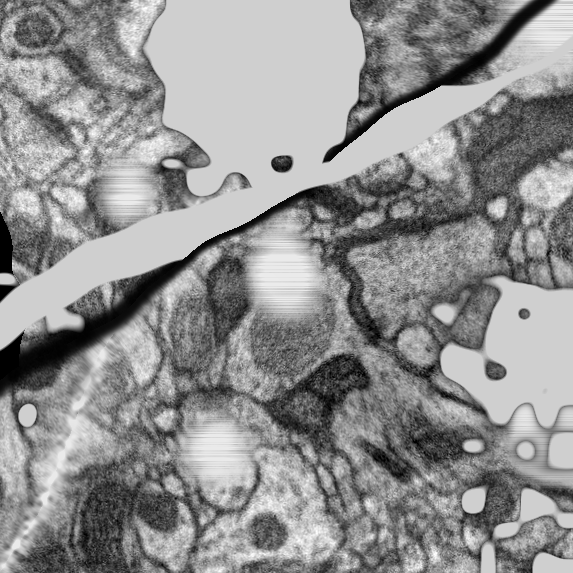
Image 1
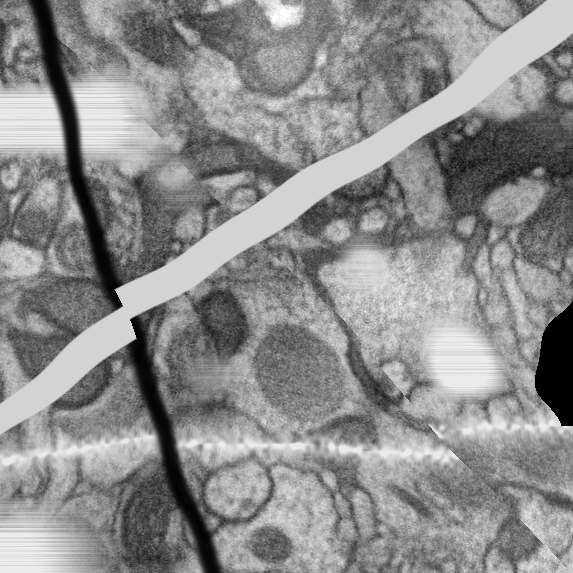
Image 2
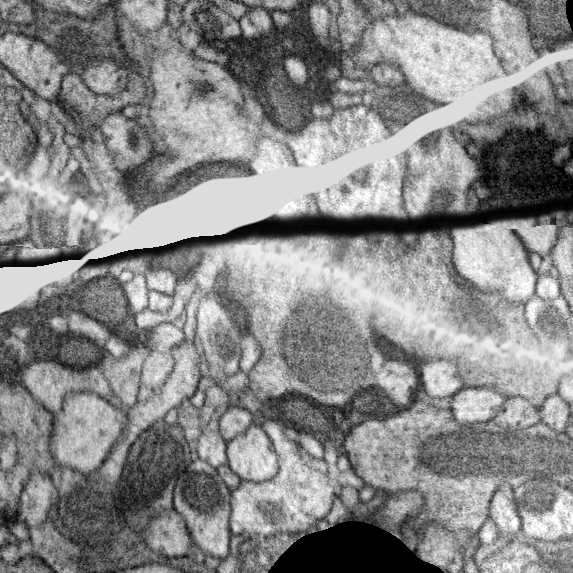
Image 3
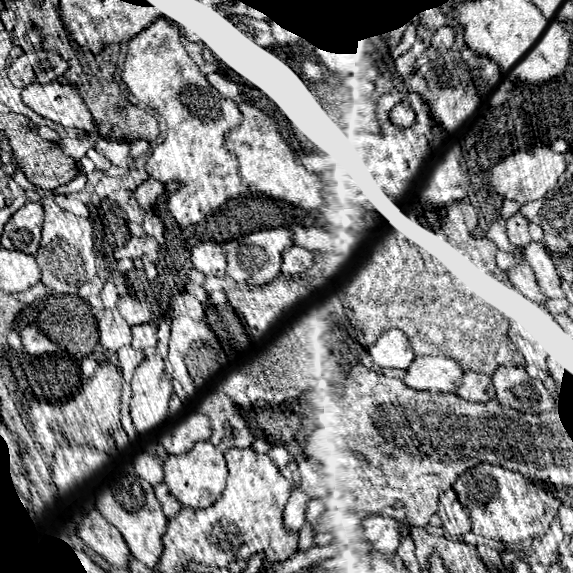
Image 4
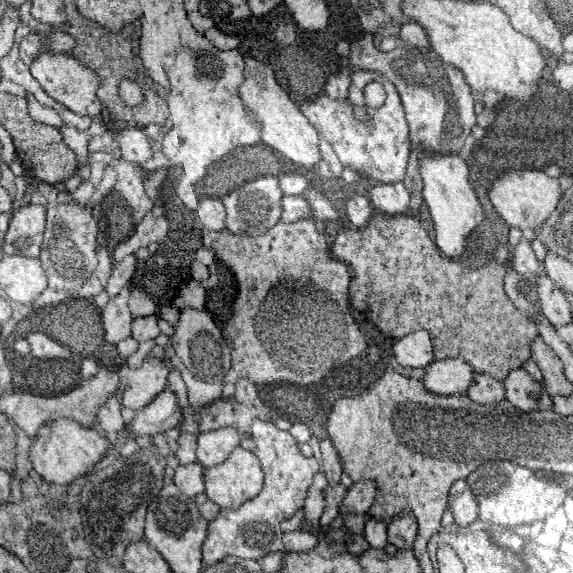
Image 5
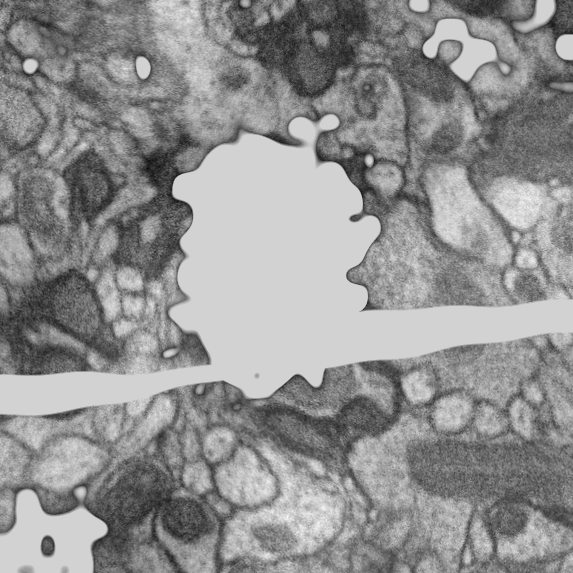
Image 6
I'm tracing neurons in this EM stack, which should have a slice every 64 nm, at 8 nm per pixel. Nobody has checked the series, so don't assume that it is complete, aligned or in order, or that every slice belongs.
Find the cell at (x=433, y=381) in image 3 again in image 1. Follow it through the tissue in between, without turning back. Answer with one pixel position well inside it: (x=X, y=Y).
(x=417, y=344)

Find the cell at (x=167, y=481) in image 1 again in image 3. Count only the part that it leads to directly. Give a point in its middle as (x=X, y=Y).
(x=210, y=446)

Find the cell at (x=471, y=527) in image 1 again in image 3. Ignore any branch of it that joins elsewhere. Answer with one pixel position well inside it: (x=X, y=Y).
(x=504, y=508)

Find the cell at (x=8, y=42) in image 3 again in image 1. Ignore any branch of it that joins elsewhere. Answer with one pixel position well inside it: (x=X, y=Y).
(x=35, y=78)

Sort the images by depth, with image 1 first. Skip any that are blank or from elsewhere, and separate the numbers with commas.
1, 2, 4, 5, 6, 3

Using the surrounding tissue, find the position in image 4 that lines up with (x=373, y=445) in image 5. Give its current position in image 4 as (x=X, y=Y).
(x=347, y=445)

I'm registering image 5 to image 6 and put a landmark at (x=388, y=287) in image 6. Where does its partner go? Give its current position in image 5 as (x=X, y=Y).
(x=394, y=307)

